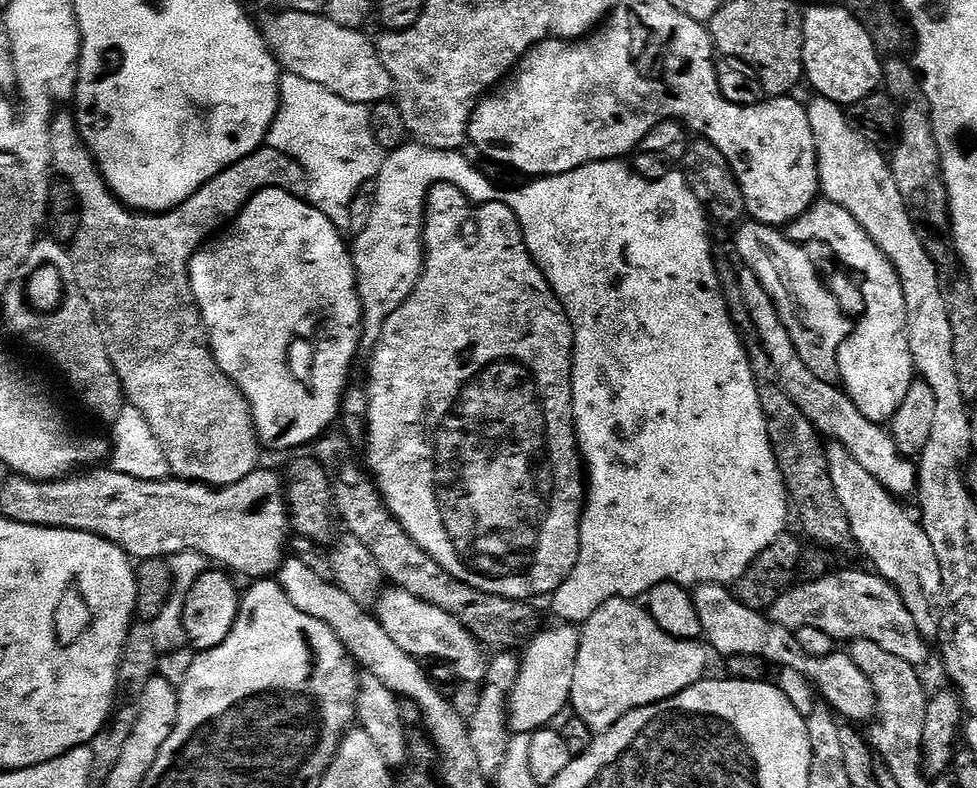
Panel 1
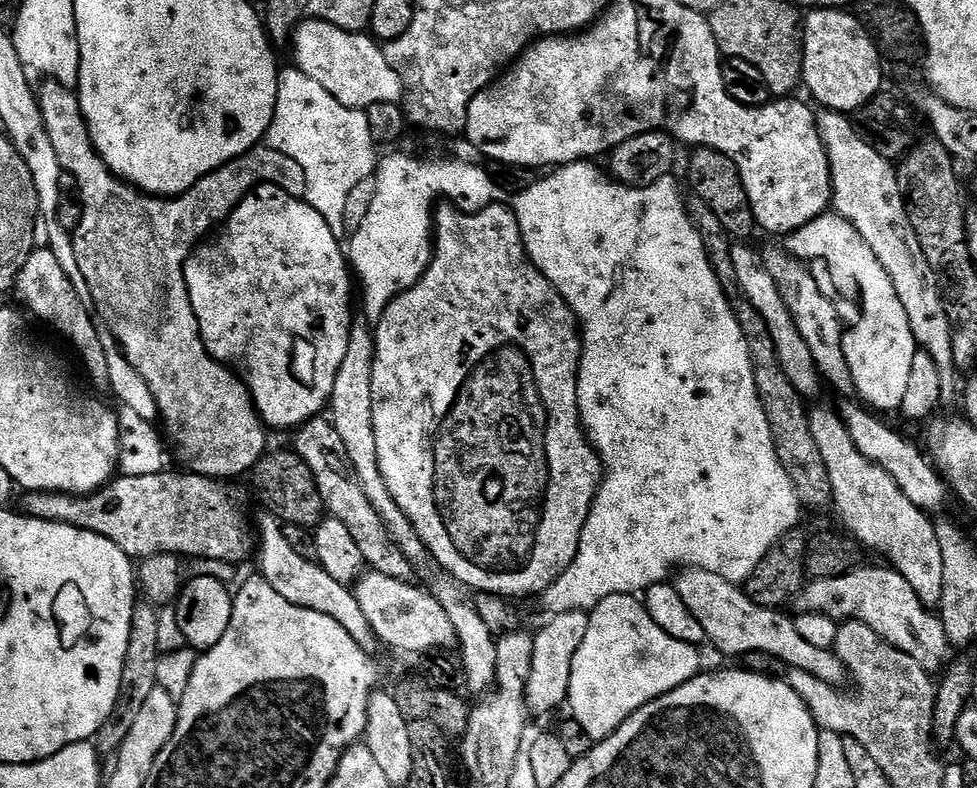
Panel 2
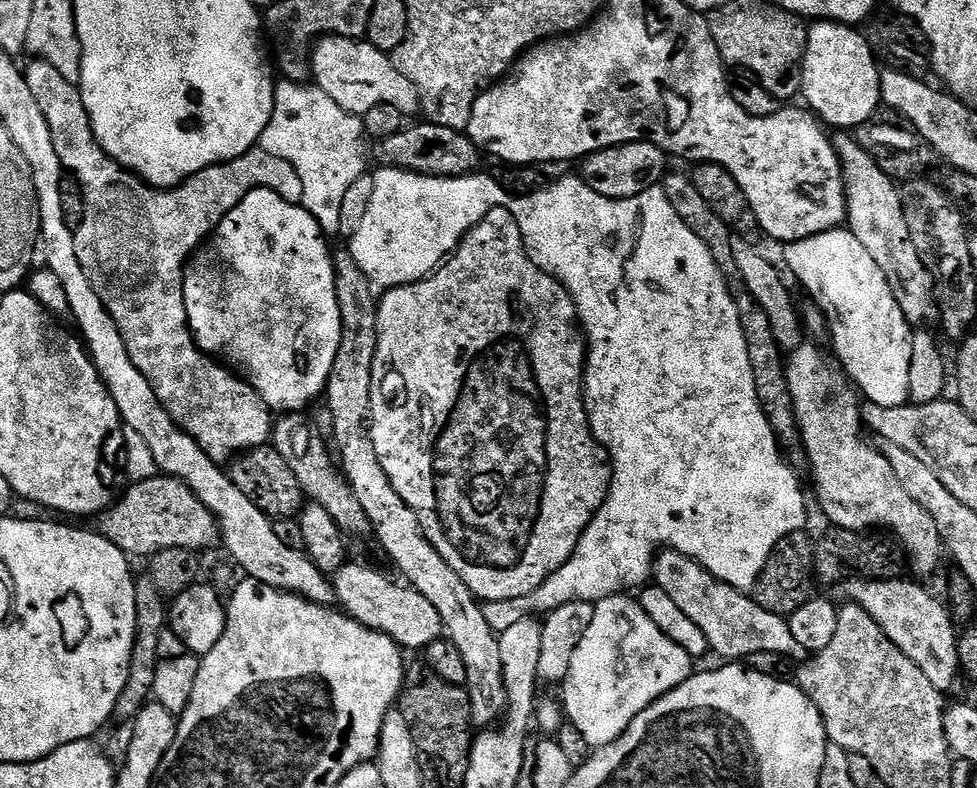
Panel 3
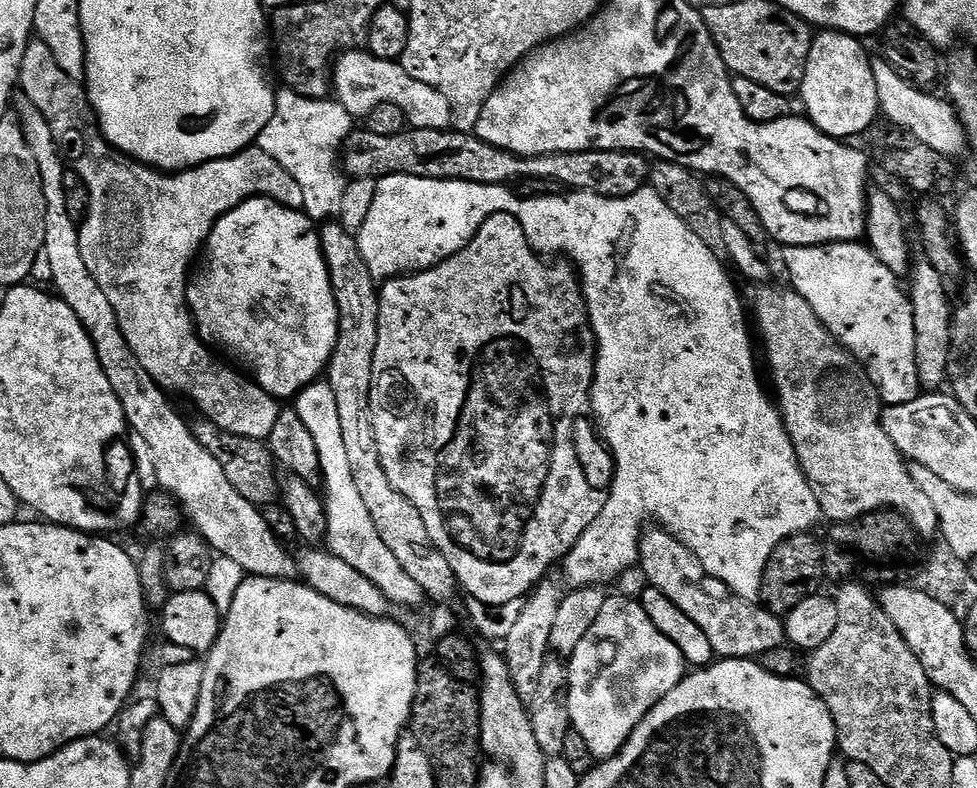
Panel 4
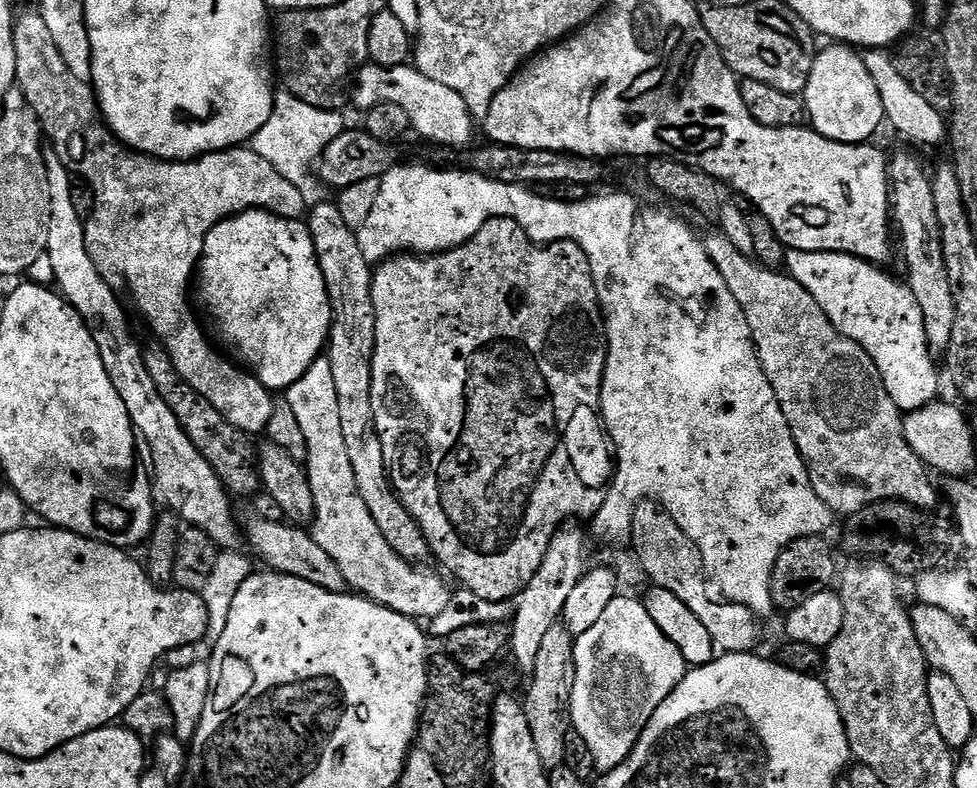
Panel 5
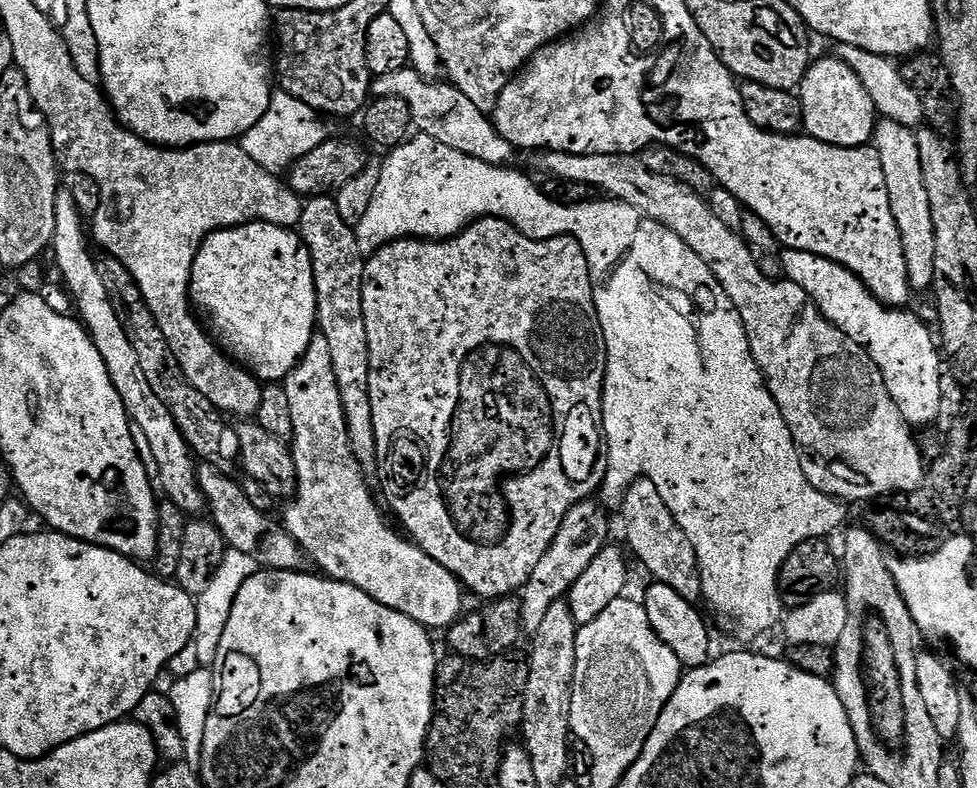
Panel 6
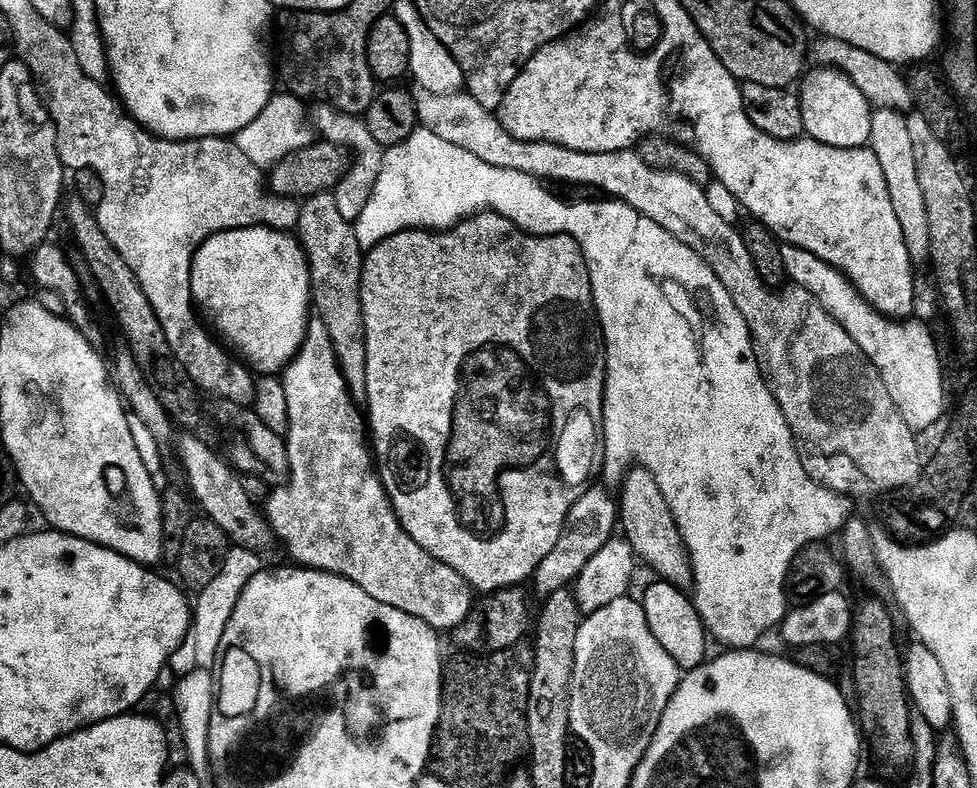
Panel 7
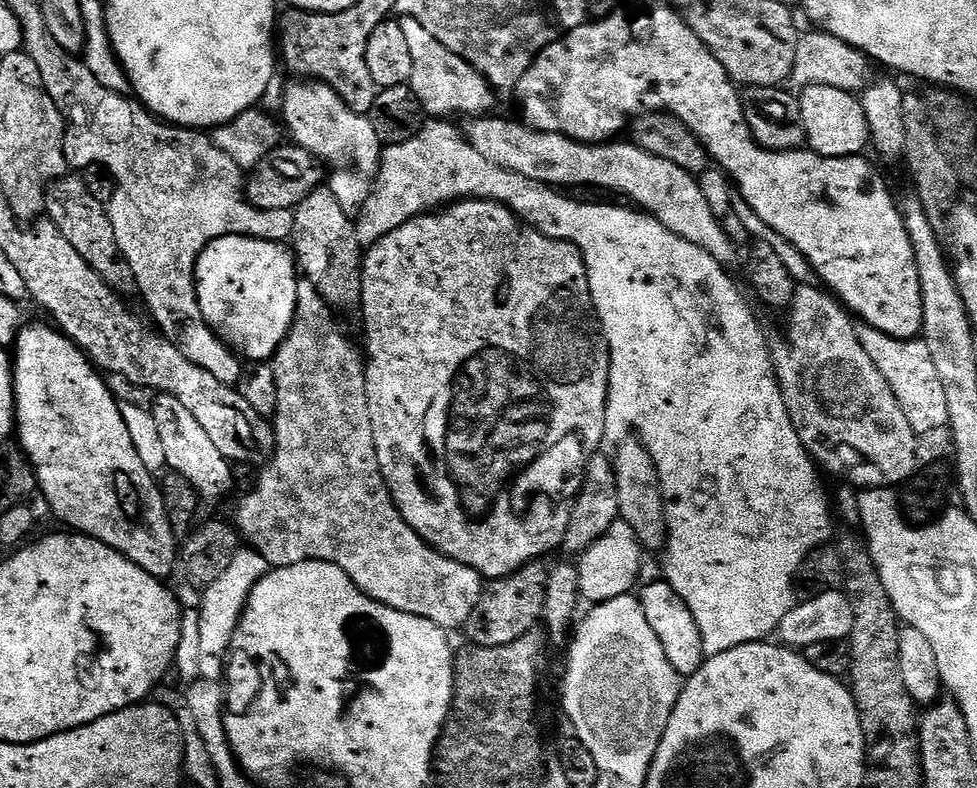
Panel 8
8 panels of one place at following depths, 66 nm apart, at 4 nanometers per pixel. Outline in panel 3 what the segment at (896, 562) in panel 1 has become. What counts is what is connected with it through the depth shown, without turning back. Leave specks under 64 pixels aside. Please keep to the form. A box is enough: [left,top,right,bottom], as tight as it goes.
[786,342,942,577]

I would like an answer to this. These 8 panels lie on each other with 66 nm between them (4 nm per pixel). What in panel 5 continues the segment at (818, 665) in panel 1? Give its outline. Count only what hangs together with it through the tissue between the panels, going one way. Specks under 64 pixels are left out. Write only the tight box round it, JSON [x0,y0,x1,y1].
[631,498,761,653]

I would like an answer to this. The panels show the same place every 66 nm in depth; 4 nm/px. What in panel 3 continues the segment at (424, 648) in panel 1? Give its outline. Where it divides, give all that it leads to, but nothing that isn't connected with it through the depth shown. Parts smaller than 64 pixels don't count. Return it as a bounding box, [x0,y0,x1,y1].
[334,562,443,650]

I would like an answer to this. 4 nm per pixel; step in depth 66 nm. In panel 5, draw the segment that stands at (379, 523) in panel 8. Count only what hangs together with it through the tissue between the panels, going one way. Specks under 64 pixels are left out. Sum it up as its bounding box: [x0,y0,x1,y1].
[286,358,448,621]

